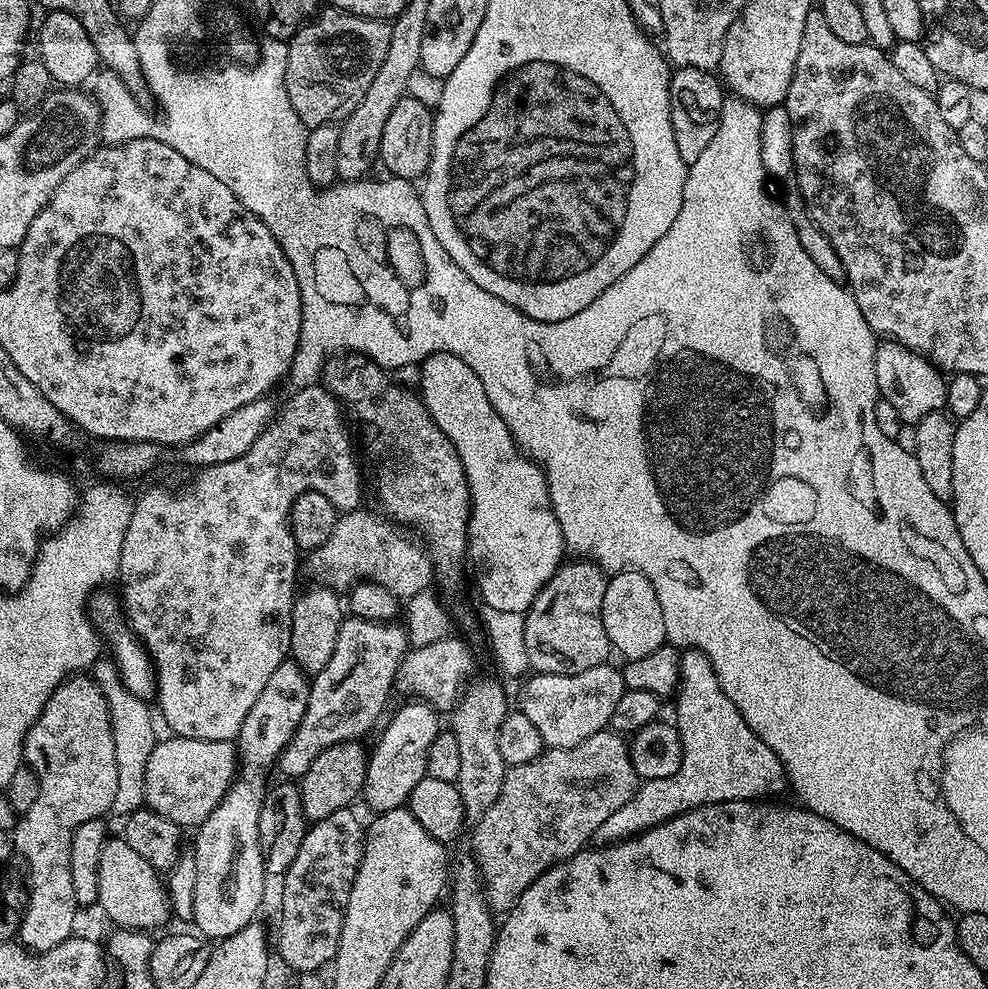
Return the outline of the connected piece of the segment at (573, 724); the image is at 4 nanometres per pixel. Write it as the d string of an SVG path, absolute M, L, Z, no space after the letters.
M605 662L582 674L532 674L520 688L519 711L534 722L548 748L573 748L594 734L605 731L612 723L614 705L625 692L624 673Z

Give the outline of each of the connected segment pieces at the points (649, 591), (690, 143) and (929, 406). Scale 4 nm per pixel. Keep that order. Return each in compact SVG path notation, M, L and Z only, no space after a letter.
M621 569L605 583L602 598L602 624L609 645L624 656L625 661L644 658L667 641L662 606L650 580L636 569Z
M676 68L668 77L674 142L678 142L678 154L682 154L682 162L687 165L698 162L702 150L710 146L710 138L718 134L718 122L722 115L726 92L721 81L712 75L713 73L707 68Z
M881 339L874 354L874 374L876 375L876 391L894 410L898 410L901 421L905 425L915 426L926 414L941 411L947 405L948 389L941 369L937 368L928 357L913 348L907 348L897 340Z

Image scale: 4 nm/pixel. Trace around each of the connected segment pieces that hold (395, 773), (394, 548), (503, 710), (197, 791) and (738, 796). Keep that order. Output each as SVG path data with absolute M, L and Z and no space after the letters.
M404 702L393 714L376 749L371 749L366 766L362 800L373 808L373 813L389 812L407 805L414 786L418 786L426 774L426 750L430 750L430 742L434 742L436 735L442 731L439 719L441 717L436 709L423 702Z
M348 510L337 515L330 538L307 553L308 572L316 579L313 581L333 590L348 590L353 584L372 580L397 598L409 598L427 589L434 580L434 569L427 551L415 539L407 540L393 521L375 511L364 511Z
M475 680L461 691L460 699L450 713L450 730L454 738L458 738L458 759L462 761L455 785L460 791L464 818L468 822L481 820L486 810L494 806L494 798L498 798L502 790L506 765L498 751L498 730L510 711L508 696L498 681Z
M169 735L168 740L161 739L146 762L146 780L144 786L144 803L162 818L170 818L181 830L195 830L222 802L226 790L235 780L238 771L238 748L231 740L199 740Z
M688 650L681 655L680 687L675 700L674 727L679 730L682 742L682 766L678 766L678 774L643 781L630 802L626 802L622 810L614 810L614 814L598 826L594 837L597 845L629 840L678 814L707 804L731 800L763 801L779 797L776 795L786 788L783 762L770 746L766 746L766 742L762 742L762 738L758 738L758 734L754 734L754 730L750 730L750 726L746 726L738 706L726 698L706 654Z

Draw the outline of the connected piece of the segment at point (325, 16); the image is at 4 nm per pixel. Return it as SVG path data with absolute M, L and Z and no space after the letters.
M331 6L325 8L324 13L321 11L315 18L301 24L291 40L287 41L284 85L290 98L290 106L294 106L296 111L297 121L303 124L305 129L339 121L352 113L358 102L362 102L366 90L370 88L370 82L374 82L374 74L378 72L382 58L386 58L386 50L390 46L392 25L387 19L355 16L352 12L342 12Z

